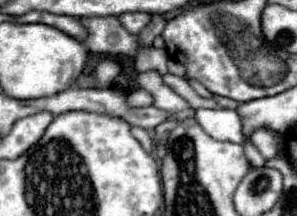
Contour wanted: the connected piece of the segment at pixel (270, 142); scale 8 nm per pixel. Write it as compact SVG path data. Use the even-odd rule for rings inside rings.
M258 129L254 131L250 137L250 143L260 151L260 155L264 159L274 159L276 157L276 139L272 133L264 131L264 129Z

